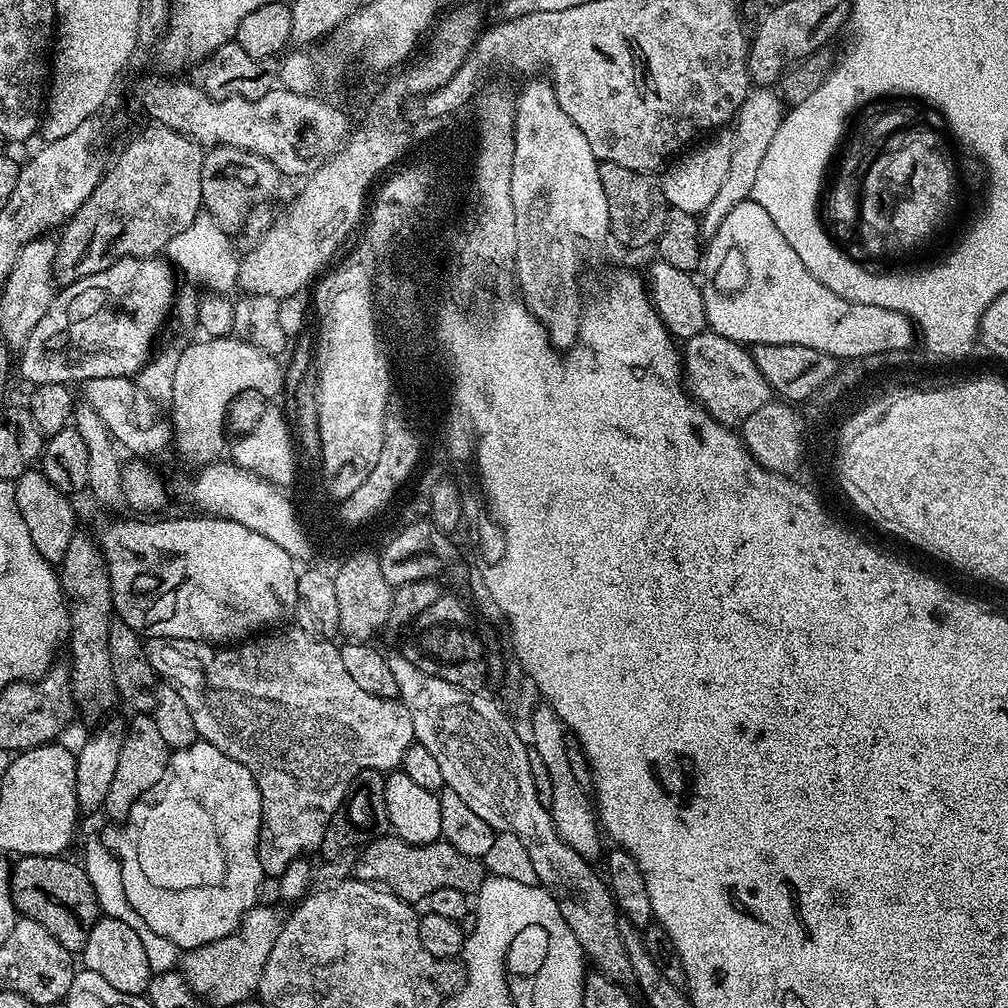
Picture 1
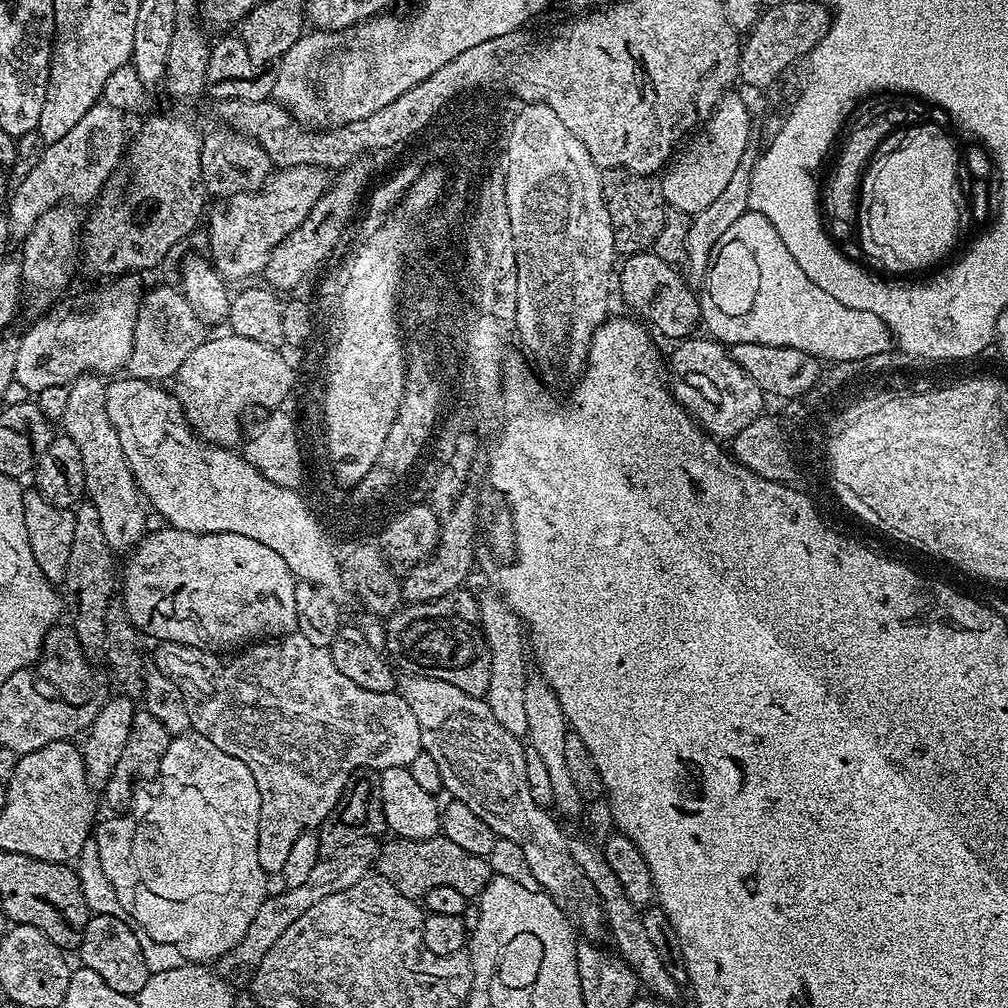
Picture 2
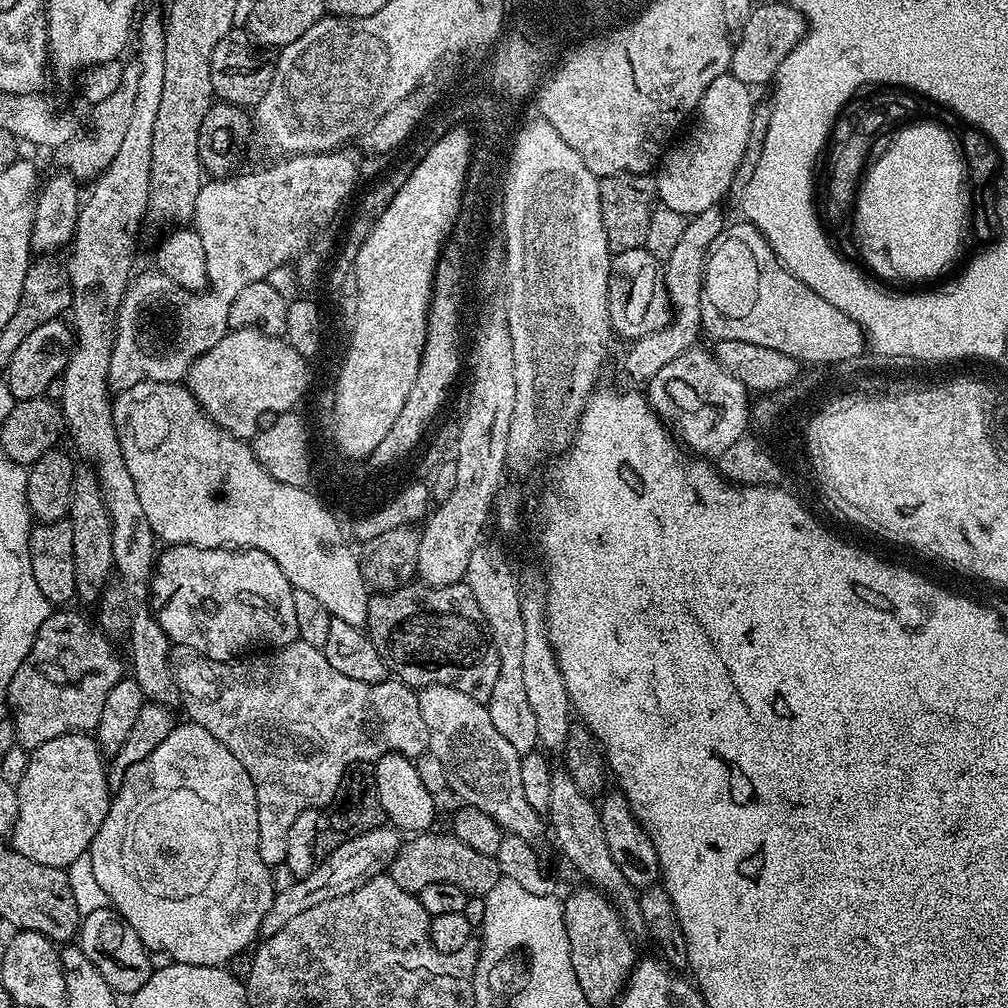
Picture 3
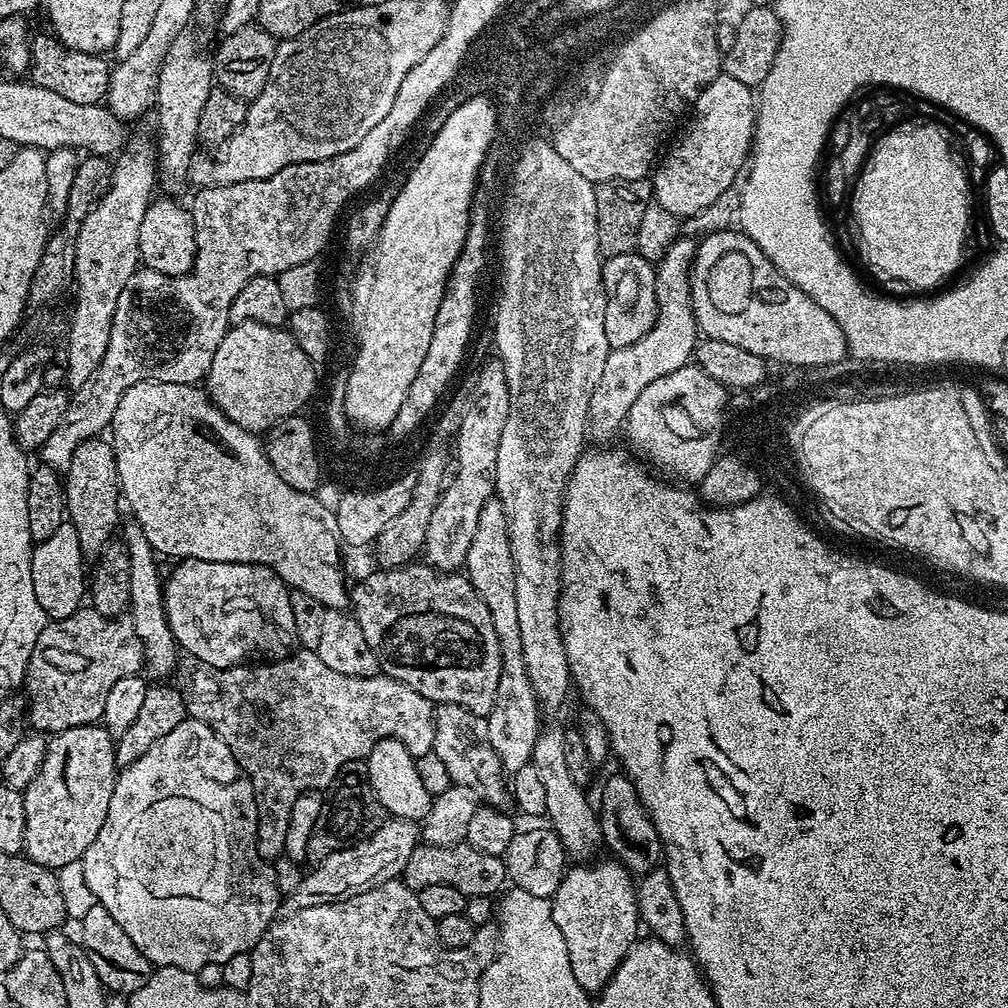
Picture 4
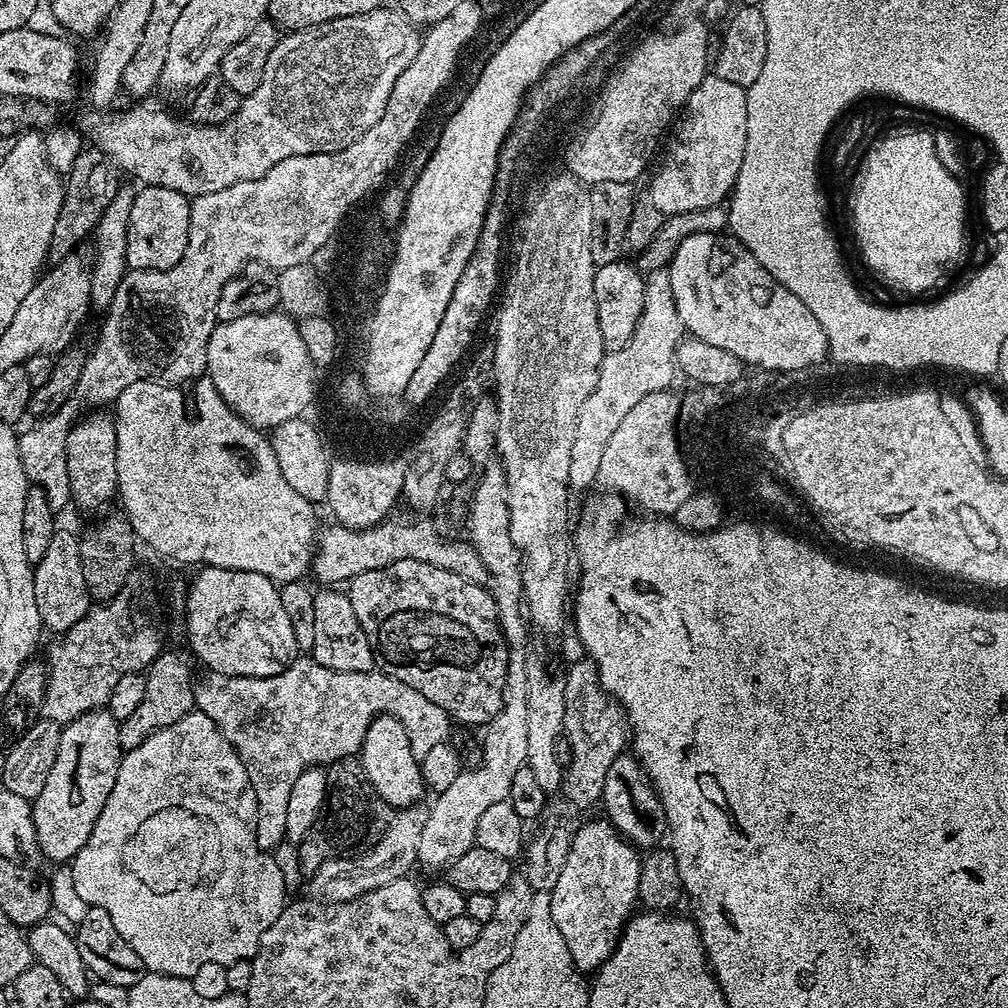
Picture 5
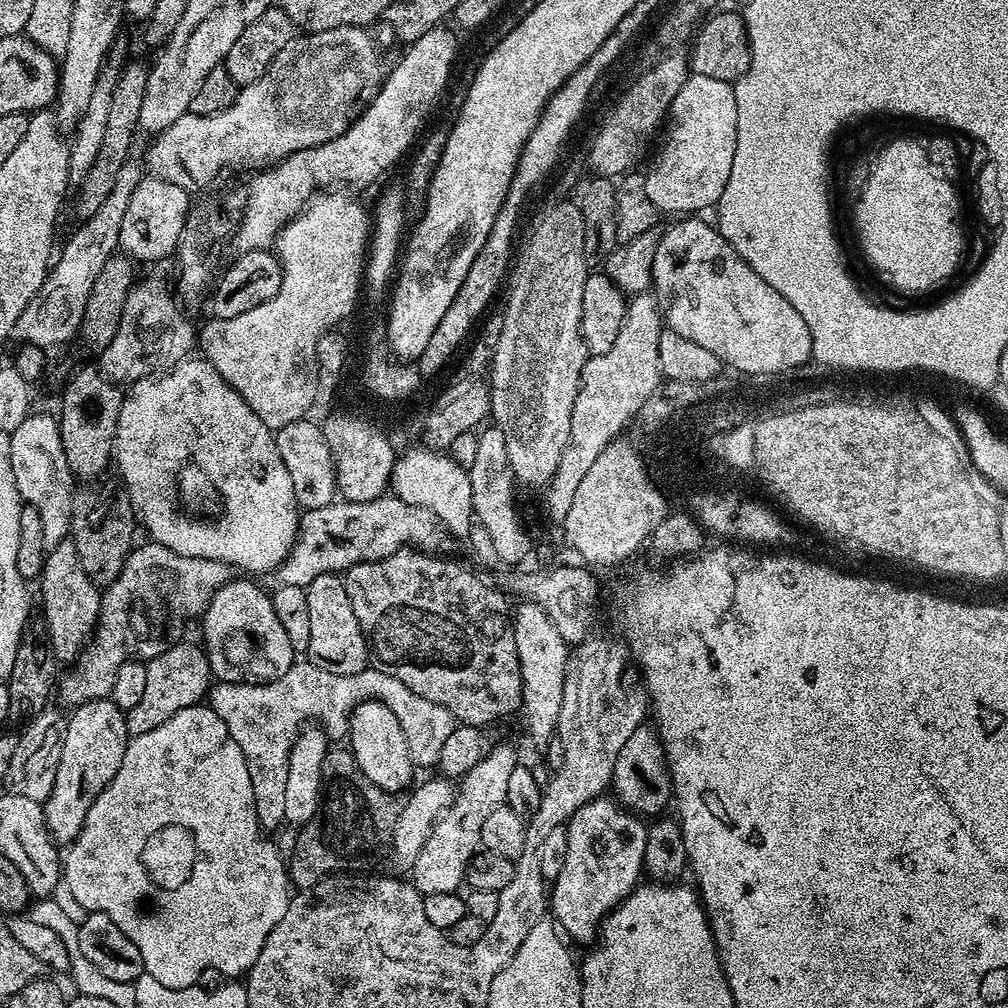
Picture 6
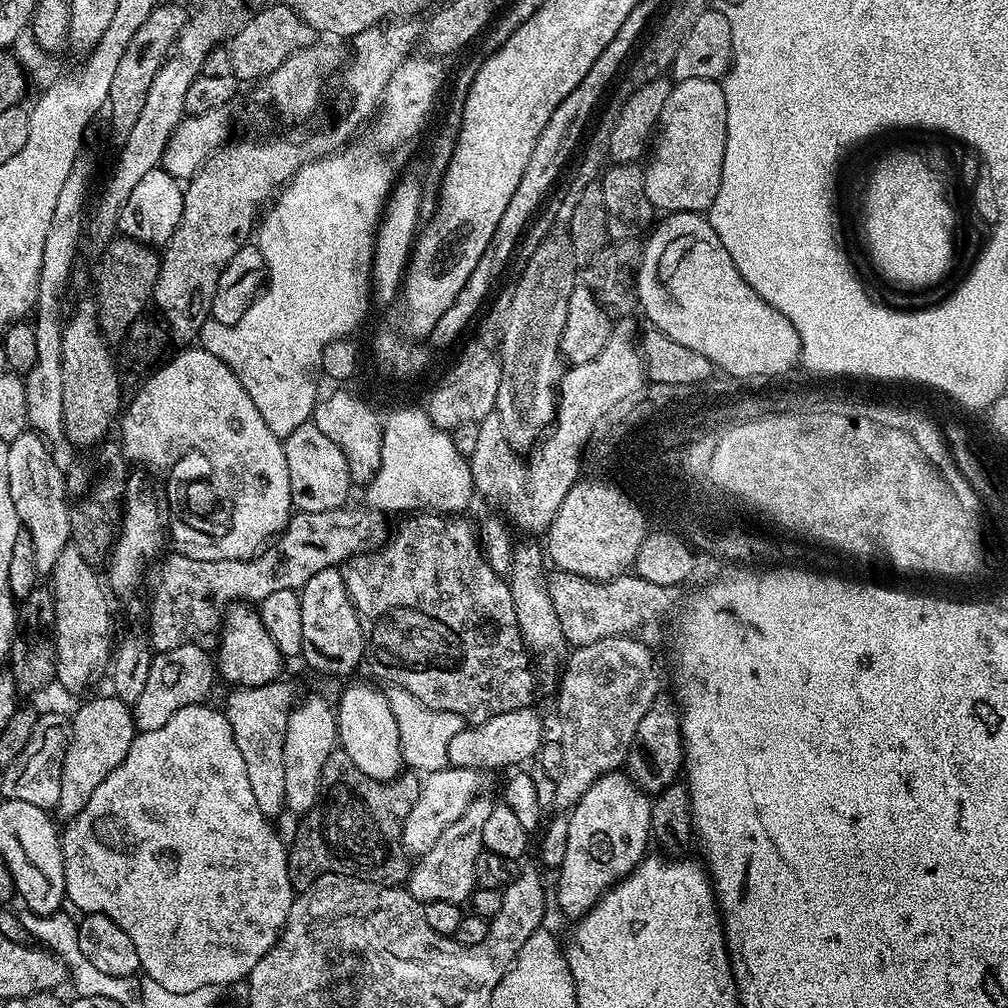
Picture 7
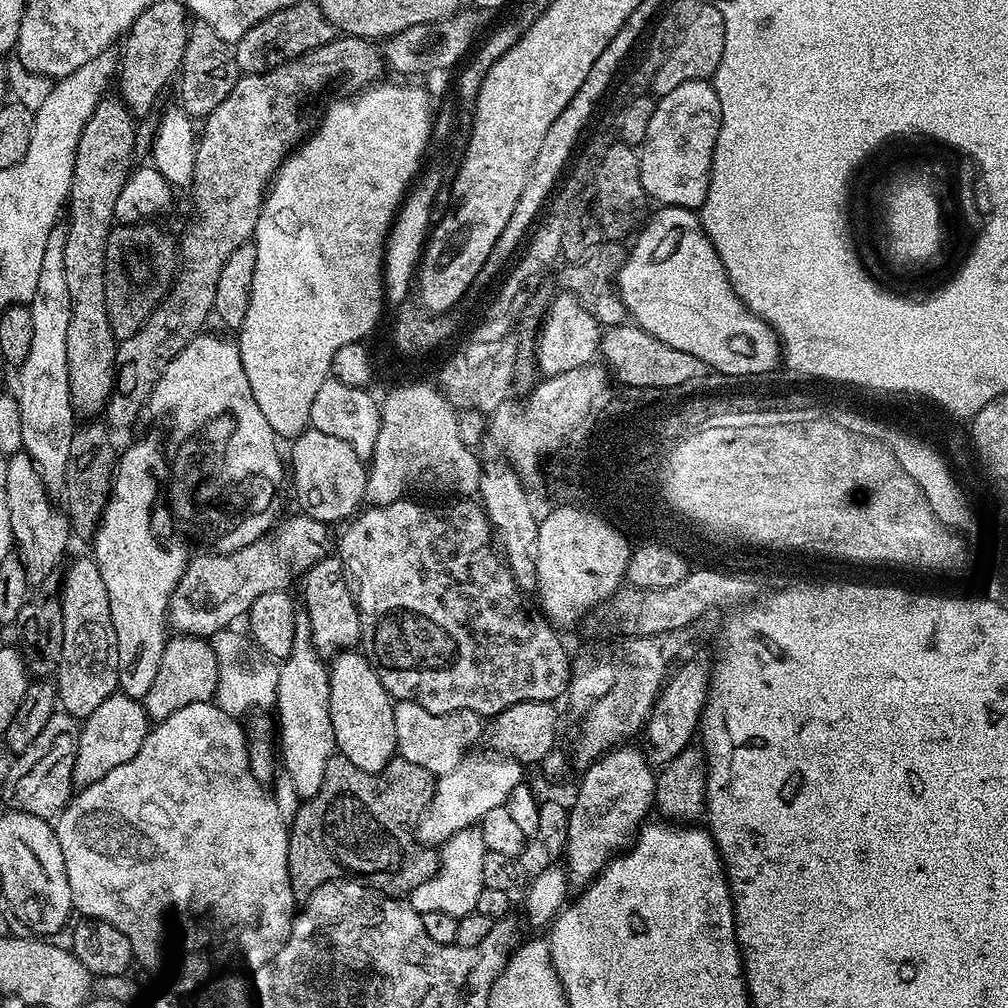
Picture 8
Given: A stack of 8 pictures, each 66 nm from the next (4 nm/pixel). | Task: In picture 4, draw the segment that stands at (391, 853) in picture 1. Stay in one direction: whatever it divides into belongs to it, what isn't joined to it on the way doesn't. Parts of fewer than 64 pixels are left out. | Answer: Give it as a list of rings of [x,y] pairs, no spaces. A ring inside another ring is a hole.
[[[467,842],[452,846],[421,843],[414,850],[414,854],[410,854],[410,862],[406,862],[402,879],[404,885],[413,890],[435,885],[454,886],[454,890],[462,890],[462,894],[467,897],[495,897],[505,887],[503,884],[508,880],[508,871],[503,856],[482,854]]]

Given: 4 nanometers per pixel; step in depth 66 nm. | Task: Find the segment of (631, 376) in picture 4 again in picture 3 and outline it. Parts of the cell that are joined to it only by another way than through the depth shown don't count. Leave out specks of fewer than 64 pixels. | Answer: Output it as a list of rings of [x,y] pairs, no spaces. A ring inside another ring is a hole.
[[[714,207],[691,217],[686,230],[682,230],[682,239],[674,245],[674,250],[670,250],[662,271],[664,285],[672,303],[672,320],[662,330],[640,337],[629,347],[632,349],[628,352],[628,372],[634,379],[641,382],[651,380],[654,374],[658,374],[658,370],[662,370],[662,366],[666,366],[666,362],[674,362],[678,354],[687,352],[699,341],[696,339],[702,336],[700,295],[704,281],[704,263],[714,238],[718,238],[718,234],[722,234],[726,227],[726,219],[724,220],[720,211],[719,207]]]

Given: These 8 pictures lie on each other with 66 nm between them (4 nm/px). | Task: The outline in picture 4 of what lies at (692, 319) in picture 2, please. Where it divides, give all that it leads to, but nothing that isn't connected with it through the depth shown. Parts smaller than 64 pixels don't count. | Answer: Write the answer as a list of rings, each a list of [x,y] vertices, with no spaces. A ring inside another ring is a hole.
[[[635,250],[607,257],[600,273],[606,294],[606,342],[609,349],[630,346],[642,338],[656,321],[656,270],[653,261],[642,258]]]

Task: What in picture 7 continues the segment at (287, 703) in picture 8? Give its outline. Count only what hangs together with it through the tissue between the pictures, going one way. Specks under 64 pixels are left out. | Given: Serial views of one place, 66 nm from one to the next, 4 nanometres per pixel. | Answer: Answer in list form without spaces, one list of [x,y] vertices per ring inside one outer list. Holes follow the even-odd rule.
[[[312,696],[301,704],[299,701],[288,715],[284,739],[285,809],[303,814],[313,808],[320,797],[322,766],[326,766],[326,758],[330,758],[330,754],[337,751],[337,748],[338,733],[333,705],[328,705],[320,696]]]

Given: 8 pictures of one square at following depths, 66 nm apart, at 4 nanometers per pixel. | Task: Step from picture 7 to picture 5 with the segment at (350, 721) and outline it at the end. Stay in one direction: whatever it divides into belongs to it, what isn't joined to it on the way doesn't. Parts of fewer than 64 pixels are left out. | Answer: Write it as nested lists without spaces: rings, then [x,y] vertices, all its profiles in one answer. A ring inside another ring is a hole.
[[[378,716],[370,722],[358,759],[374,790],[378,790],[380,797],[392,809],[399,810],[419,805],[420,799],[426,795],[419,759],[410,746],[410,738],[406,734],[404,724],[398,722],[398,718]]]

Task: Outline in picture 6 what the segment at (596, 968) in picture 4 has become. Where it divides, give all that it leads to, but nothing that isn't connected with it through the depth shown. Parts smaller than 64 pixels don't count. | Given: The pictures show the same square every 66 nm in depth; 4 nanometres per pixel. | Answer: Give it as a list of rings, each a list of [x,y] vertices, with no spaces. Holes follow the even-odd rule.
[[[599,798],[577,810],[568,819],[566,827],[566,862],[562,862],[562,874],[558,874],[558,878],[550,884],[550,912],[559,931],[569,941],[577,940],[580,944],[591,945],[599,937],[604,919],[641,883],[648,824],[641,817],[622,807],[615,799]]]

